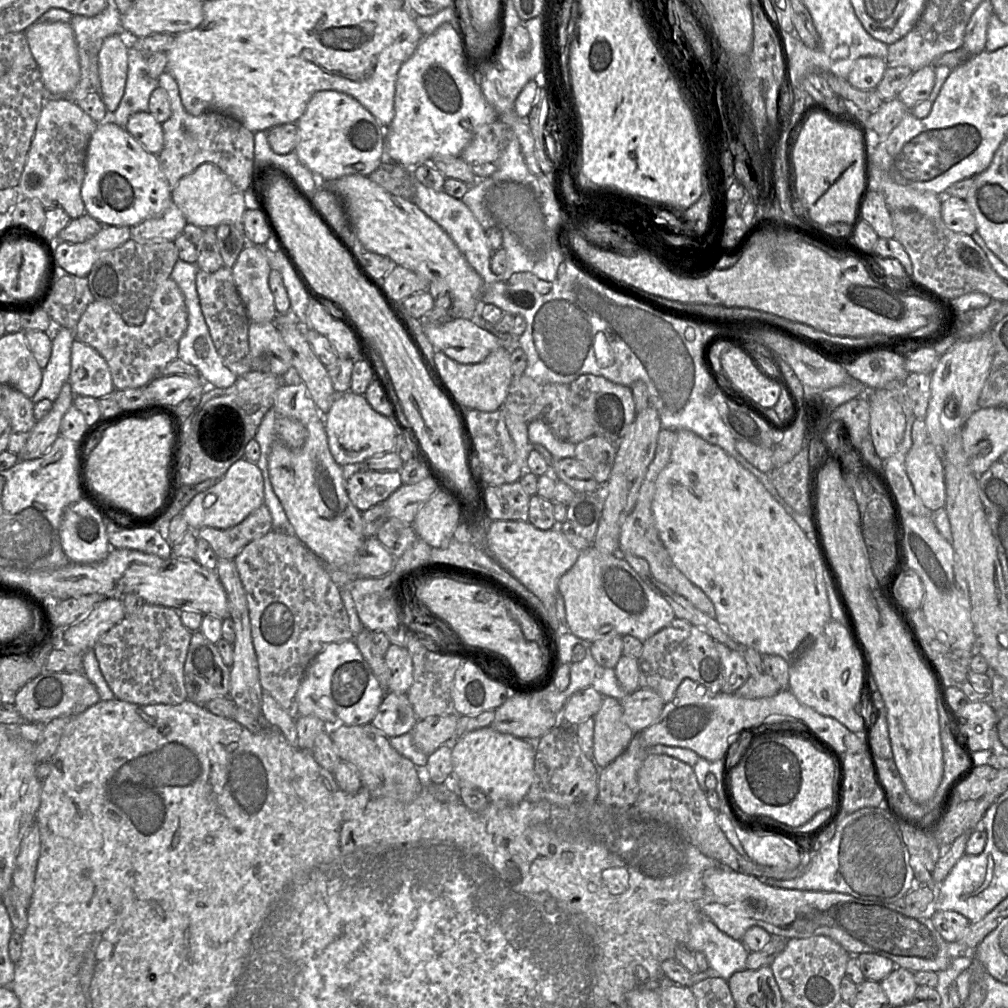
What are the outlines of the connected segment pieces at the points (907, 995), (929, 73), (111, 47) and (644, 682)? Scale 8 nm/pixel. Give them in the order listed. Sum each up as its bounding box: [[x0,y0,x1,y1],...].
[[879,967,918,1007],[897,66,935,110],[98,35,129,112],[638,617,724,703]]

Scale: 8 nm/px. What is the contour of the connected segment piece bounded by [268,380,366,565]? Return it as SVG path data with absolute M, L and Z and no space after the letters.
M295 380L283 381L275 394L272 408L279 416L298 420L307 431L305 443L301 448L289 448L276 441L268 457L268 472L272 488L294 528L294 535L322 562L332 565L346 564L354 559L366 537L363 533L362 513L349 499L346 491L347 479L344 477L342 466L336 463L329 450L323 415L314 404L306 386Z

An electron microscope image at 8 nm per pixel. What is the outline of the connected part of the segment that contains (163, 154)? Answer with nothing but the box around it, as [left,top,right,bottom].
[157,70,254,193]

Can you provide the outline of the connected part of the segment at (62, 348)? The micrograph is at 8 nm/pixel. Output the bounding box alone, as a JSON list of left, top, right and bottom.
[31,327,75,404]

